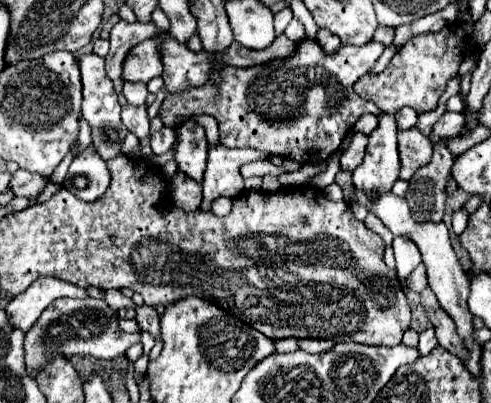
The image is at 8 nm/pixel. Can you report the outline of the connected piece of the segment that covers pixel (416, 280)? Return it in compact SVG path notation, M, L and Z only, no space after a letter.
M420 264L420 266L406 278L406 286L408 286L408 290L412 290L412 292L422 292L422 290L428 286L424 264Z

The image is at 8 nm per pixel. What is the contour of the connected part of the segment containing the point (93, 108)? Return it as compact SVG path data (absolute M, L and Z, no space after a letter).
M88 52L88 54L80 56L78 66L80 66L80 74L82 74L82 86L84 86L82 116L92 126L92 138L94 138L92 146L96 148L96 152L104 160L110 160L112 156L120 156L120 146L122 146L122 142L126 138L126 128L122 126L122 120L120 120L118 96L114 92L112 82L108 80L108 76L104 72L104 58L96 56L94 52Z

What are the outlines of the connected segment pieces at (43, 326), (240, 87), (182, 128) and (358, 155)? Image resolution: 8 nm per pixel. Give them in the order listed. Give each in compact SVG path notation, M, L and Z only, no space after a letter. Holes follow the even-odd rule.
M60 298L48 306L36 324L26 332L24 350L26 350L26 368L30 376L36 376L38 368L44 366L50 358L62 356L96 356L104 360L114 360L124 356L124 352L140 342L138 336L128 336L118 326L118 314L104 302L94 298Z
M302 40L288 58L270 60L250 68L220 68L218 82L184 92L184 96L166 96L160 114L170 128L192 114L210 114L220 124L220 142L228 148L254 148L270 156L292 158L302 164L324 162L338 152L344 136L364 112L380 114L380 108L360 98L352 86L372 70L384 44L368 42L366 46L340 46L328 54L316 40ZM272 120L288 122L286 128L270 128Z
M188 120L180 124L176 132L178 132L178 144L176 144L174 160L178 162L178 170L188 174L196 182L202 182L206 156L208 156L208 142L204 136L204 128Z
M356 132L356 134L352 136L352 144L350 144L350 148L348 148L348 150L342 154L342 158L340 158L340 166L342 166L342 170L352 172L352 170L360 164L360 160L364 158L366 144L368 144L368 136L366 136L364 132Z

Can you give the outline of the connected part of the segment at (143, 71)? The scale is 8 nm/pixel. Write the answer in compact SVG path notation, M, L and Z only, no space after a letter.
M152 38L144 40L144 44L138 44L128 54L128 60L124 62L124 80L130 82L150 82L152 78L162 74L162 40Z

